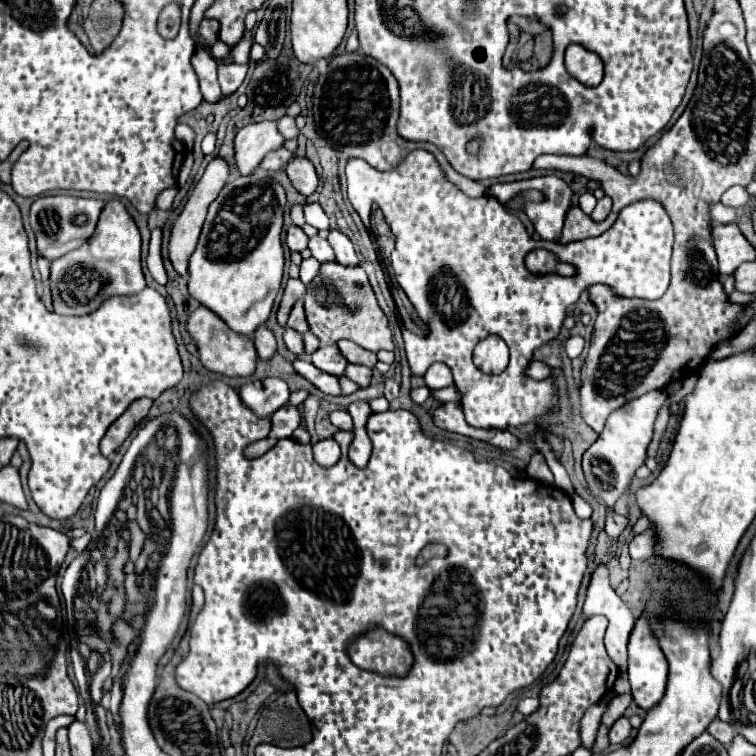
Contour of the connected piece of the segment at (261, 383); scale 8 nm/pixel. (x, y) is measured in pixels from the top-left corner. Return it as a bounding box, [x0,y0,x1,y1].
[239,378,289,416]

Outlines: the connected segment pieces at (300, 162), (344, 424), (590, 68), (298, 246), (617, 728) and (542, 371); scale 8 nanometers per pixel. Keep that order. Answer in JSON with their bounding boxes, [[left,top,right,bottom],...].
[[287,158,319,196],[331,410,353,430],[565,44,603,86],[285,226,307,252],[609,718,631,744],[525,362,549,380]]

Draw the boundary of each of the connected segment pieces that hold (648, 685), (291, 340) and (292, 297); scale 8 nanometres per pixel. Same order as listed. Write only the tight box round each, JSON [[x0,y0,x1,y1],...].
[[629,618,667,710],[283,328,305,356],[277,278,305,326]]

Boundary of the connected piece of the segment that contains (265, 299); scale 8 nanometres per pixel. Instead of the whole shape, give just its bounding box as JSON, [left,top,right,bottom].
[189,174,285,336]

